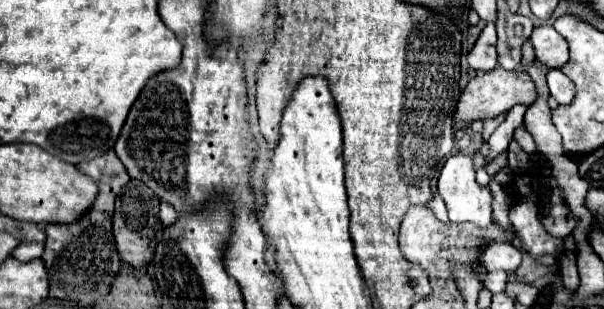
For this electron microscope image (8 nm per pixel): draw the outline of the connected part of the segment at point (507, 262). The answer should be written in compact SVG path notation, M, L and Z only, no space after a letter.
M505 243L505 245L491 245L489 249L483 251L483 263L487 271L515 271L521 263L521 249L515 249L515 245Z

